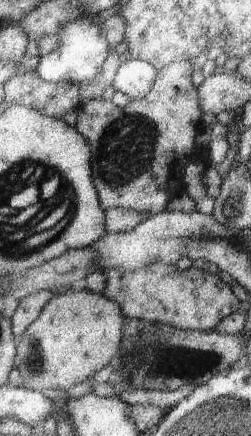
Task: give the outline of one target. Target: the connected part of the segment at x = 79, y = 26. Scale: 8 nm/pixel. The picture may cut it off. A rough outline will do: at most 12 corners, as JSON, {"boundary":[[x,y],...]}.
{"boundary":[[75,21],[39,59],[41,79],[93,83],[111,54],[99,26]]}

